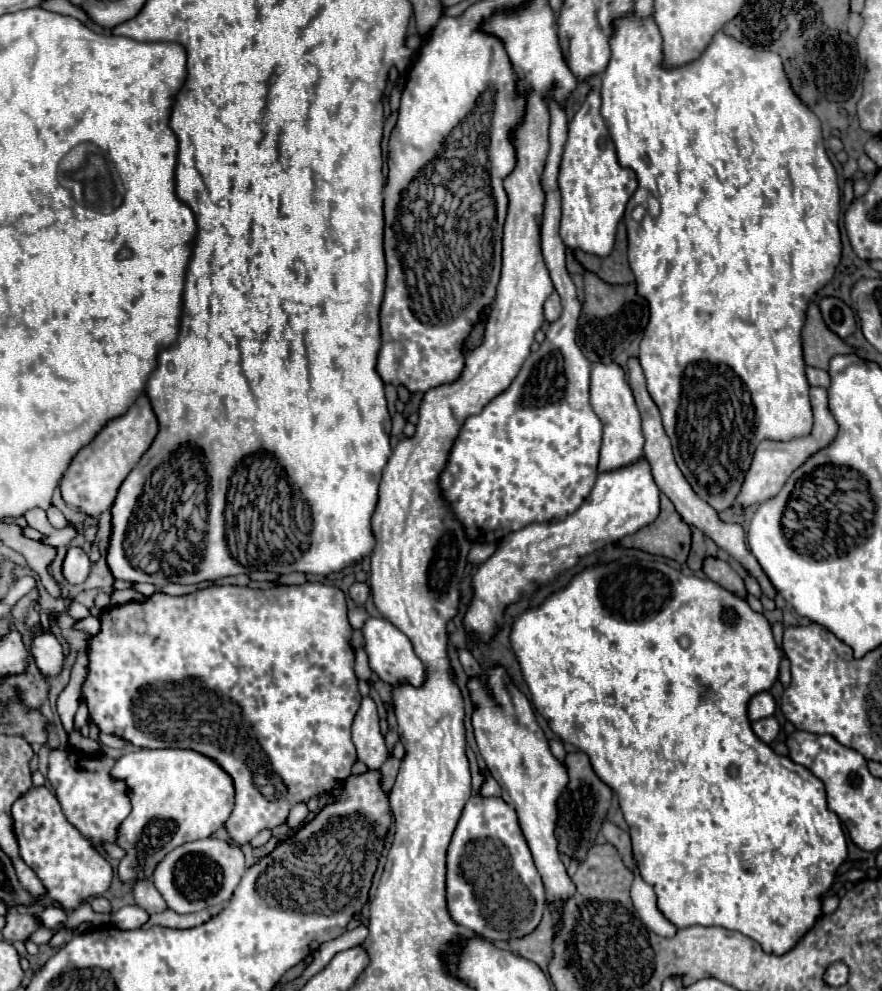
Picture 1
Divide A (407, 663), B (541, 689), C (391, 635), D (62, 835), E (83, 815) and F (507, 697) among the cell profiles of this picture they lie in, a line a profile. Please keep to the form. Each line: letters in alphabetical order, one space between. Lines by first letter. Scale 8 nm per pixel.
A C
B
D
E
F

